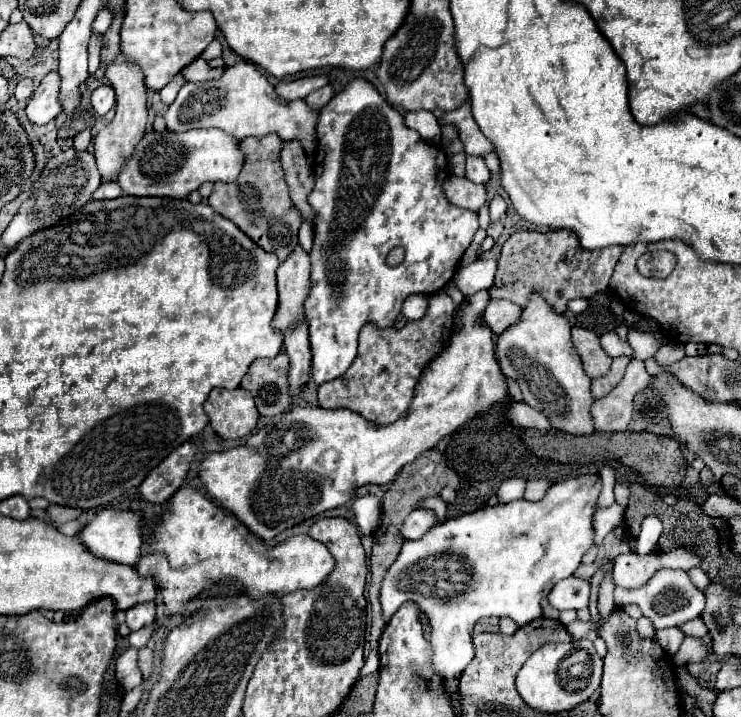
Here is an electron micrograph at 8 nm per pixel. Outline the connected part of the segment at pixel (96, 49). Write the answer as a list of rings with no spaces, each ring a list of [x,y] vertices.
[[[92,35],[88,45],[88,57],[90,57],[90,73],[96,73],[100,65],[100,49],[102,49],[102,35]]]

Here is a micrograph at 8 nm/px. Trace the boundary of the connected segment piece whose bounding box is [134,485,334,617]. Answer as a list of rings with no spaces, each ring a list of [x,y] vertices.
[[[184,485],[170,497],[152,533],[142,539],[134,569],[140,577],[154,579],[166,605],[164,615],[174,617],[182,615],[190,599],[218,583],[236,585],[238,591],[244,591],[252,599],[318,587],[334,569],[334,559],[326,545],[314,541],[310,535],[294,535],[278,545],[266,545],[232,513],[222,511],[222,507],[198,489]]]

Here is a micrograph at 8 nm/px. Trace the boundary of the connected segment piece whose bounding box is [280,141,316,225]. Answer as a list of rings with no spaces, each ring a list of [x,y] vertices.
[[[286,141],[280,161],[282,161],[284,173],[286,173],[286,183],[290,187],[290,197],[294,201],[294,205],[298,207],[302,217],[310,225],[314,225],[316,213],[312,211],[312,207],[308,203],[308,195],[314,189],[314,177],[312,177],[314,171],[306,159],[302,145],[298,141]]]

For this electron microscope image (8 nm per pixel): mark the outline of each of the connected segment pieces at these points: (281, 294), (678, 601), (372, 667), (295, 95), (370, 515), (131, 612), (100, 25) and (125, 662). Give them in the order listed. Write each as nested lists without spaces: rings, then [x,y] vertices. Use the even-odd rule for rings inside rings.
[[[298,245],[294,253],[278,267],[278,309],[274,331],[286,333],[304,317],[304,301],[310,291],[310,257]]]
[[[660,569],[652,575],[652,579],[648,579],[648,583],[644,583],[638,589],[623,589],[616,587],[614,590],[615,605],[623,607],[628,603],[634,603],[642,609],[644,617],[648,617],[654,625],[654,629],[666,629],[666,627],[676,627],[680,623],[686,623],[694,617],[700,617],[704,611],[704,593],[692,585],[690,577],[686,571],[680,569]]]
[[[376,649],[368,653],[368,659],[366,659],[366,663],[364,663],[364,667],[362,667],[362,675],[360,675],[358,679],[362,679],[362,677],[366,677],[366,675],[370,675],[372,671],[378,671],[378,651],[376,651]]]
[[[314,75],[314,77],[302,77],[302,79],[294,79],[294,81],[282,81],[276,85],[276,91],[282,99],[294,101],[294,99],[304,99],[308,93],[328,85],[330,79],[324,75]]]
[[[364,495],[358,497],[352,505],[352,511],[356,515],[356,525],[364,535],[372,535],[372,531],[378,527],[382,519],[382,507],[380,499],[376,495]]]
[[[150,601],[150,603],[140,603],[140,605],[134,605],[126,611],[126,623],[132,631],[138,631],[146,625],[152,625],[154,623],[154,617],[156,617],[156,605]]]
[[[104,9],[103,11],[101,11],[97,15],[92,25],[93,32],[99,33],[99,34],[106,33],[106,31],[111,25],[112,18],[113,18],[113,15],[110,13],[110,11],[108,11],[108,9]]]
[[[130,647],[116,659],[116,677],[126,691],[142,683],[142,673],[138,669],[138,649]]]

